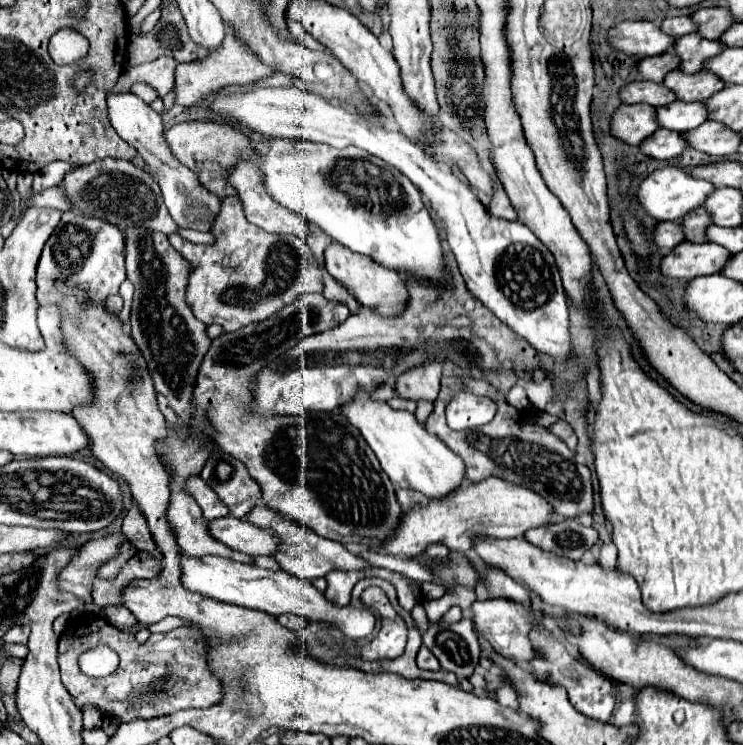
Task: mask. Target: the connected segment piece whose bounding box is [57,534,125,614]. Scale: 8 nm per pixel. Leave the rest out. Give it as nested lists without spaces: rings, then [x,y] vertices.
[[[109,534],[99,540],[89,540],[79,552],[73,554],[69,564],[57,574],[59,590],[73,592],[85,602],[85,614],[99,614],[99,608],[91,602],[91,582],[101,566],[101,562],[115,552],[115,546],[123,542],[123,534]]]

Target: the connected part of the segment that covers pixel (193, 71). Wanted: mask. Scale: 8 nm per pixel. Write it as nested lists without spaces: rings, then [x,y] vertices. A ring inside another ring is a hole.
[[[227,30],[227,38],[223,40],[223,46],[219,46],[219,50],[215,50],[213,54],[207,54],[201,60],[177,64],[175,86],[173,86],[175,104],[195,106],[195,102],[199,104],[199,100],[203,100],[209,92],[221,90],[223,86],[251,84],[251,82],[257,82],[271,74],[273,74],[273,70],[269,66],[263,66],[263,62],[259,62],[255,58],[255,54],[247,54],[247,50],[243,50],[243,46],[239,46],[239,42],[235,42],[235,38],[231,38],[231,30]]]

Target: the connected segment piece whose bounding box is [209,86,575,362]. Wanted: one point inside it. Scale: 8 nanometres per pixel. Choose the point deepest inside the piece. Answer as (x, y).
(505, 267)

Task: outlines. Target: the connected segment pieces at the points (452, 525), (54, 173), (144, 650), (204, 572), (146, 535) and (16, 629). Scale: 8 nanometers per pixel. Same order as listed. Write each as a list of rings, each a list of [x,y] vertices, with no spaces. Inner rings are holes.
[[[491,476],[479,484],[463,482],[457,494],[451,494],[451,498],[445,498],[443,502],[429,502],[425,508],[413,508],[411,512],[405,512],[393,538],[375,550],[393,556],[415,556],[425,552],[427,544],[443,542],[449,550],[469,554],[473,548],[473,534],[519,538],[531,528],[551,524],[553,518],[553,506],[543,496],[525,486]]]
[[[51,162],[47,164],[43,170],[39,170],[39,174],[35,174],[33,180],[33,192],[43,192],[51,186],[57,186],[63,182],[65,174],[73,170],[73,164],[63,164],[63,162]]]
[[[83,614],[83,616],[71,620],[69,626],[63,630],[63,634],[59,636],[59,668],[61,668],[61,682],[67,688],[67,692],[71,694],[71,698],[79,710],[83,710],[83,706],[91,704],[97,710],[101,710],[107,718],[117,718],[119,722],[131,722],[135,718],[147,720],[147,718],[167,716],[167,714],[173,714],[179,710],[189,710],[189,708],[209,708],[209,706],[217,704],[223,696],[219,680],[207,668],[203,642],[189,628],[177,628],[167,634],[151,634],[151,638],[145,644],[139,644],[133,634],[117,630],[107,620],[103,620],[99,616],[85,616]],[[75,628],[99,628],[99,630],[93,632],[91,636],[75,636]],[[95,644],[111,646],[121,658],[117,670],[105,678],[89,678],[79,670],[79,662],[77,662],[79,654],[93,648]]]
[[[181,554],[181,564],[183,564],[183,576],[181,576],[183,586],[189,586],[189,590],[211,596],[215,600],[245,606],[245,608],[257,608],[271,616],[297,614],[309,622],[327,622],[333,624],[351,640],[367,638],[375,630],[375,616],[369,608],[353,608],[351,604],[337,606],[331,600],[327,600],[325,594],[315,590],[315,586],[309,580],[295,578],[289,572],[281,572],[281,570],[273,572],[273,570],[263,570],[259,566],[243,566],[239,562],[231,562],[227,558],[215,558],[215,556],[187,558],[185,554]]]
[[[133,502],[133,508],[127,512],[123,520],[123,534],[127,534],[127,540],[137,546],[137,550],[147,550],[149,554],[155,554],[157,560],[163,556],[159,554],[159,548],[155,546],[155,540],[151,538],[151,532],[147,530],[147,522],[143,514],[139,514],[139,508]]]
[[[16,624],[7,631],[2,640],[7,643],[27,644],[27,638],[29,638],[29,634],[29,626]]]

